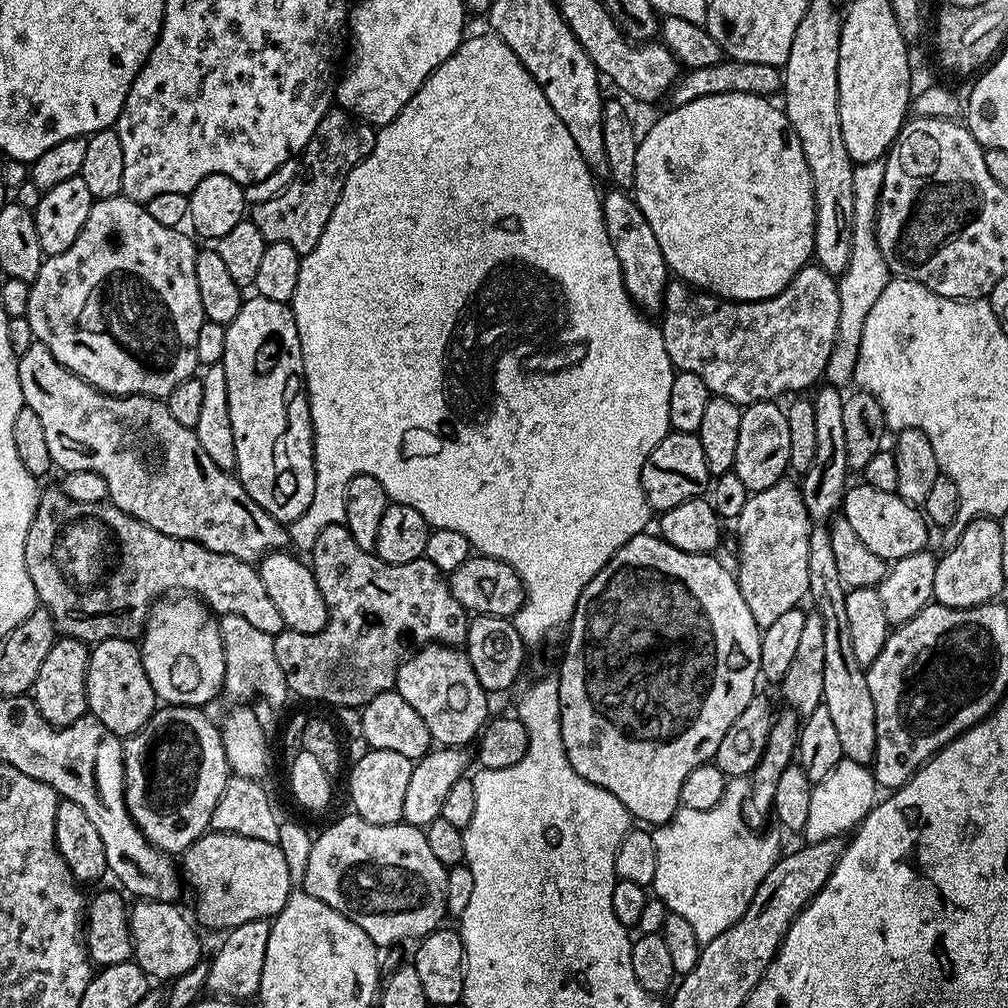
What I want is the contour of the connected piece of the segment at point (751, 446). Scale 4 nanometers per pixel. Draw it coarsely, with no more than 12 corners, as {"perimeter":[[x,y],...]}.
{"perimeter":[[760,400],[742,411],[735,472],[749,494],[785,479],[788,413]]}

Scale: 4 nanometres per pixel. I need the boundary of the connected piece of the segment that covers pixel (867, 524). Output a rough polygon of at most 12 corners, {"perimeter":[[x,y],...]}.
{"perimeter":[[863,482],[845,491],[854,534],[891,562],[929,547],[917,505]]}

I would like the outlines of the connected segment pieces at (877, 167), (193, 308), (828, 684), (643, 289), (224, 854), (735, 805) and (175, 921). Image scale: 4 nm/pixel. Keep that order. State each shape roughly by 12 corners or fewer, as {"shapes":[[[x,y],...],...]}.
{"shapes":[[[883,161],[855,165],[850,262],[823,379],[853,379],[866,316],[892,279],[877,248]],[[97,200],[30,281],[35,343],[110,396],[197,371],[197,241]],[[808,534],[808,596],[826,634],[822,706],[844,759],[878,742],[865,665],[854,658],[832,534]],[[624,190],[602,203],[626,294],[659,313],[670,283],[662,246]],[[209,830],[182,854],[208,928],[279,917],[278,844]],[[749,777],[652,832],[650,885],[701,945],[782,855],[744,820]],[[175,903],[130,908],[132,954],[153,981],[202,960],[197,925]]]}

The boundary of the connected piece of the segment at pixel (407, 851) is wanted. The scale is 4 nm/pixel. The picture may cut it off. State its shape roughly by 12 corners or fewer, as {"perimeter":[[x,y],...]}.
{"perimeter":[[349,814],[302,889],[381,949],[448,916],[424,828]]}

